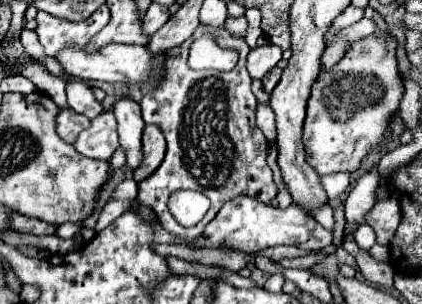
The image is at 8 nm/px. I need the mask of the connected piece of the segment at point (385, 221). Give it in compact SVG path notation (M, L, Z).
M396 200L376 202L365 216L366 224L376 232L376 242L388 246L400 226L400 204Z

